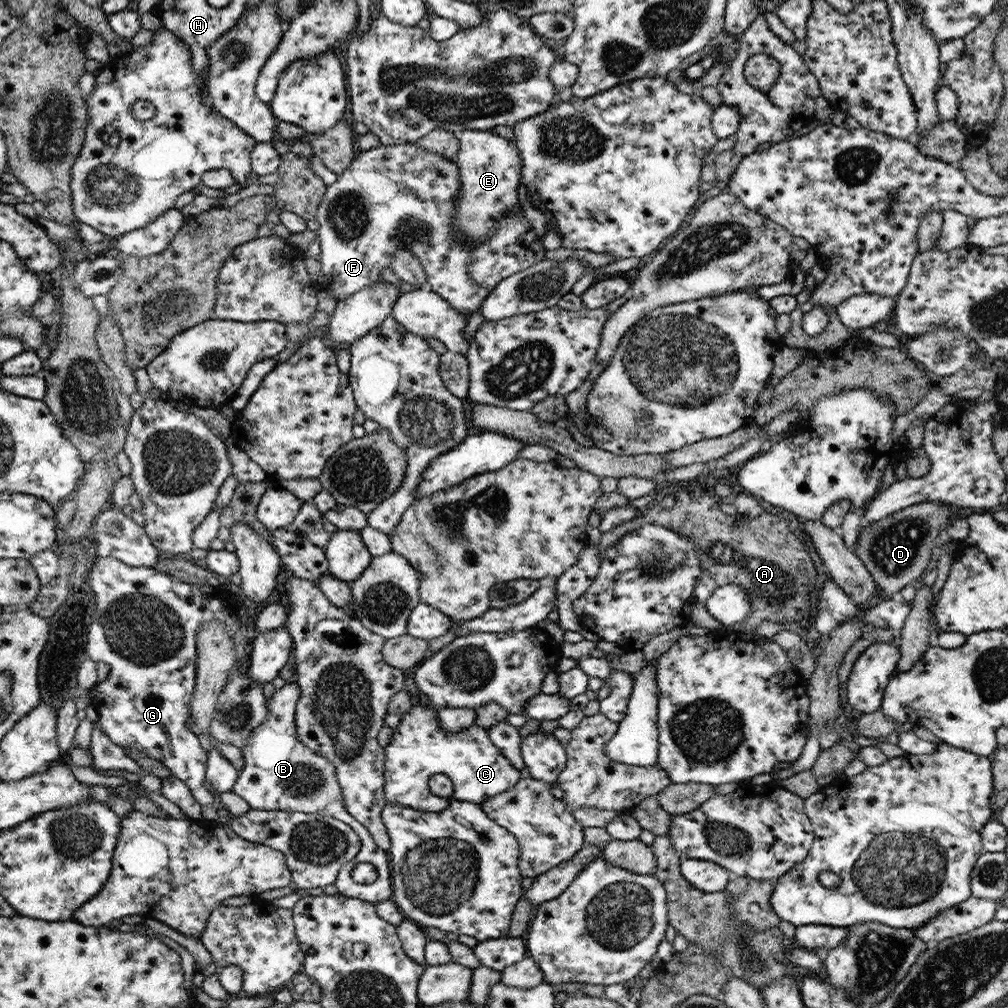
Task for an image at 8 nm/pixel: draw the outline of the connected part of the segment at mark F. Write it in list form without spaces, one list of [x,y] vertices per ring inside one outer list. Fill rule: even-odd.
[[[416,141],[394,146],[380,144],[369,150],[358,150],[350,166],[337,175],[336,182],[327,188],[315,219],[320,223],[317,233],[322,249],[320,261],[324,272],[324,288],[331,292],[337,302],[349,297],[382,280],[381,272],[392,266],[393,254],[398,250],[406,250],[420,259],[428,289],[438,293],[455,310],[469,317],[481,308],[486,296],[495,290],[502,279],[526,270],[545,258],[542,240],[534,233],[523,211],[503,219],[489,240],[478,247],[459,246],[455,238],[451,238],[455,236],[452,233],[455,222],[453,214],[459,188],[457,162],[446,160],[430,150],[420,150]]]

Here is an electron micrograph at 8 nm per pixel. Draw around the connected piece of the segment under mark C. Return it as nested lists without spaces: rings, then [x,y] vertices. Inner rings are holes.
[[[412,705],[410,711],[402,715],[400,725],[394,729],[393,738],[385,750],[385,798],[388,804],[400,804],[404,807],[420,811],[442,811],[450,805],[452,800],[472,802],[481,805],[488,798],[501,794],[515,786],[520,778],[520,770],[510,764],[510,760],[500,752],[498,746],[488,737],[487,730],[473,725],[466,731],[455,734],[445,734],[439,728],[438,709],[431,705]],[[434,774],[445,774],[454,783],[453,798],[434,796],[428,787],[428,780]]]

